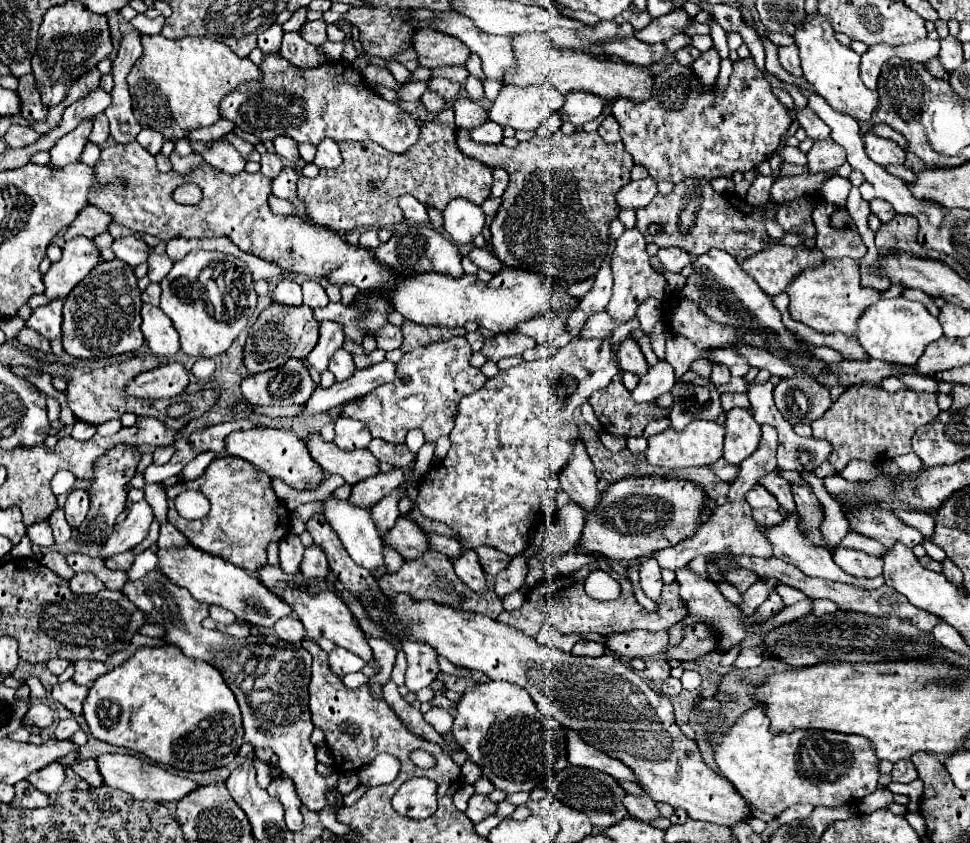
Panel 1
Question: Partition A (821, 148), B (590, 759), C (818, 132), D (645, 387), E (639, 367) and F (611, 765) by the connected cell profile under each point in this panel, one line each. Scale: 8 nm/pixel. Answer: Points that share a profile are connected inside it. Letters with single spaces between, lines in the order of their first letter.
A
B F
C
D
E

